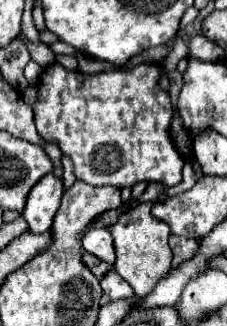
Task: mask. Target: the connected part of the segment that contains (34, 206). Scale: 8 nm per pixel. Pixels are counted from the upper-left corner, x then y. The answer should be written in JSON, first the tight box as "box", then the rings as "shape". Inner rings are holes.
{"box":[22,175,62,233],"shape":[[[44,175],[40,183],[34,185],[34,189],[28,195],[26,207],[22,217],[28,221],[28,227],[32,233],[46,233],[52,227],[54,215],[60,209],[62,199],[62,181],[58,177]]]}

